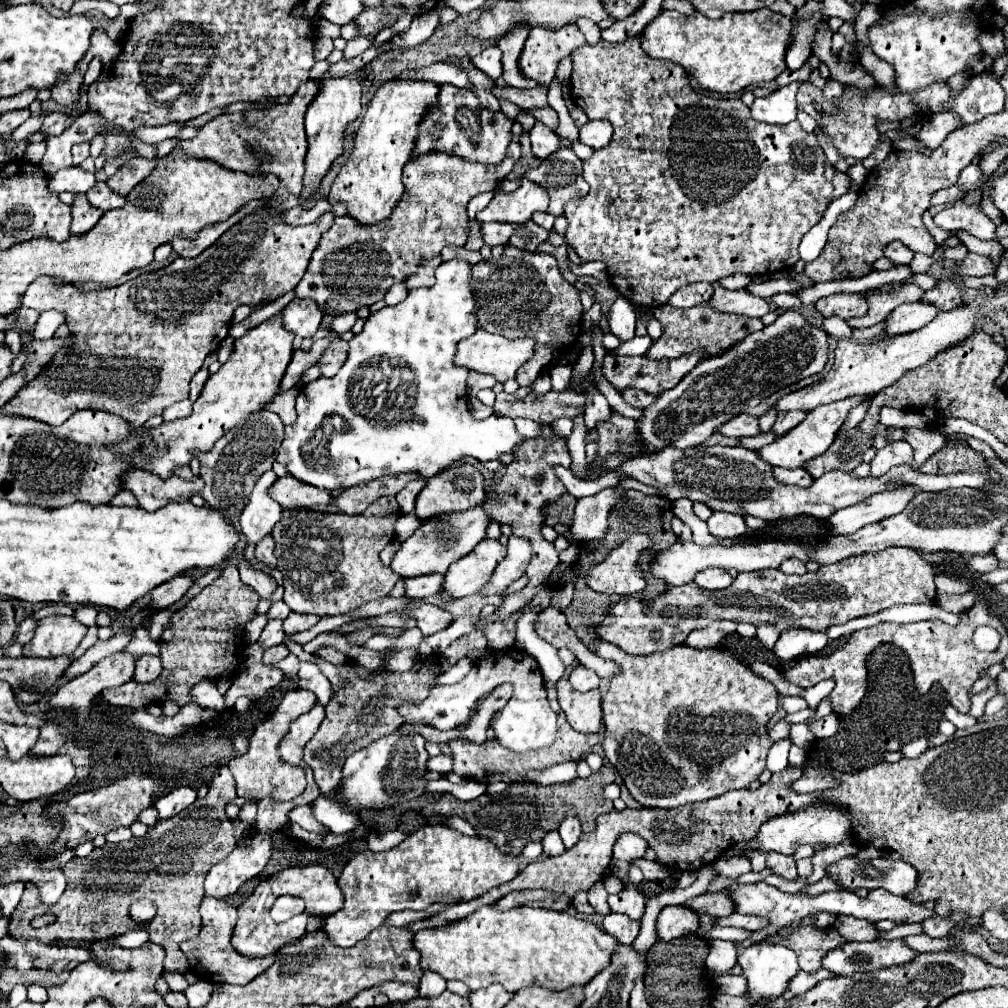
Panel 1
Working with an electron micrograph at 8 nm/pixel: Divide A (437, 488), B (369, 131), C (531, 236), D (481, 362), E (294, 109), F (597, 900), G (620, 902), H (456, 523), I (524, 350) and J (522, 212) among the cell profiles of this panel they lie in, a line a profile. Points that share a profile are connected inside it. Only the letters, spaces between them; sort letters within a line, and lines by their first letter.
A
B
C
D I
E
F
G
H
J

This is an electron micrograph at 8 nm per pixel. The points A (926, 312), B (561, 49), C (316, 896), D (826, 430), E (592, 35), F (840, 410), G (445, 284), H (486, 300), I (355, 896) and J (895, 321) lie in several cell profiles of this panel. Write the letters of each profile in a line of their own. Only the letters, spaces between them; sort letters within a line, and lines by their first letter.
A J
B
C
D F
E
G
H
I

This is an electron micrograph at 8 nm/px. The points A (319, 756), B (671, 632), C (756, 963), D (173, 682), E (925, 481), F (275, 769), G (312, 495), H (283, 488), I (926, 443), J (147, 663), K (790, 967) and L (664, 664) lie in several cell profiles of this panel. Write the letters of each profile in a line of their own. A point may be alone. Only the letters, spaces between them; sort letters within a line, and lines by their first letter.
A
B
C K
D
E
F
G H
I
J
L

